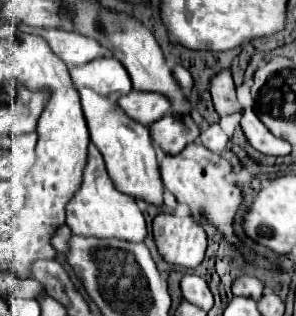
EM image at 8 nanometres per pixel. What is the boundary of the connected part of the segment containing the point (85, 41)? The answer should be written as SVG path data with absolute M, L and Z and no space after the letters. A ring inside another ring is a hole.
M19 27L21 31L29 33L39 33L41 37L47 39L49 47L53 49L55 55L59 55L67 65L85 65L97 57L109 57L109 49L93 41L91 37L73 33L73 31L61 31L61 29L47 29L47 31L37 31L31 27Z

